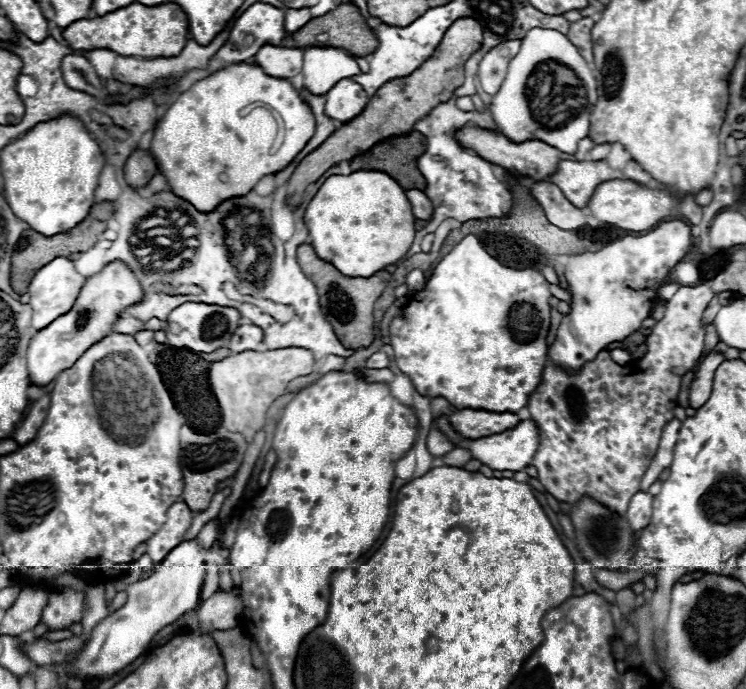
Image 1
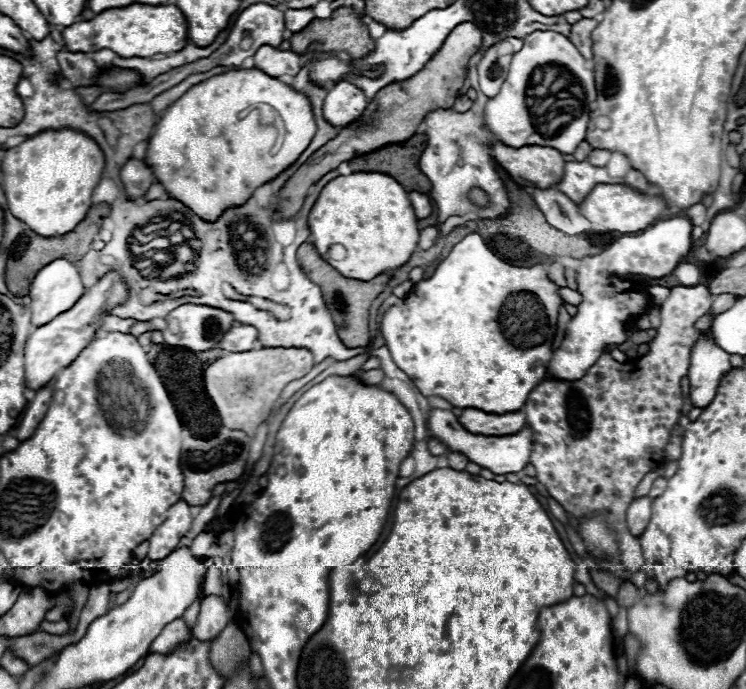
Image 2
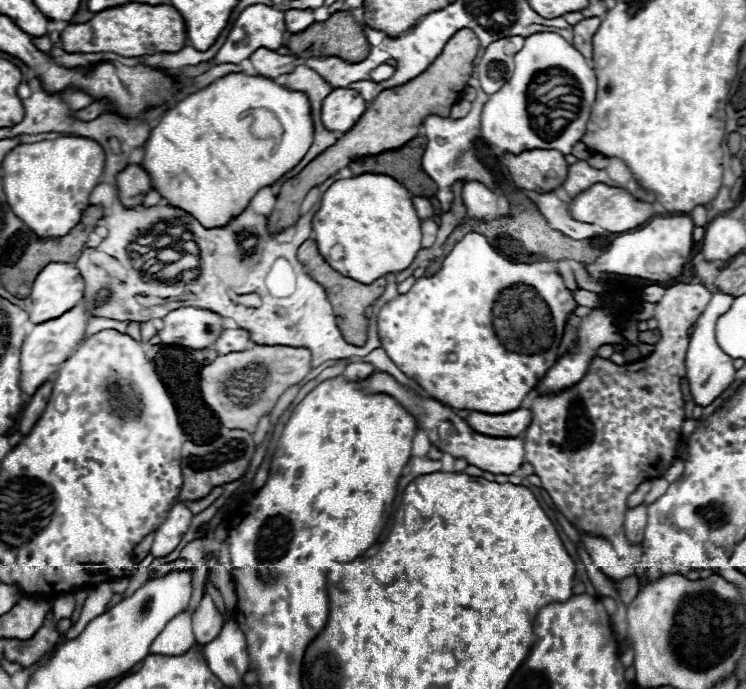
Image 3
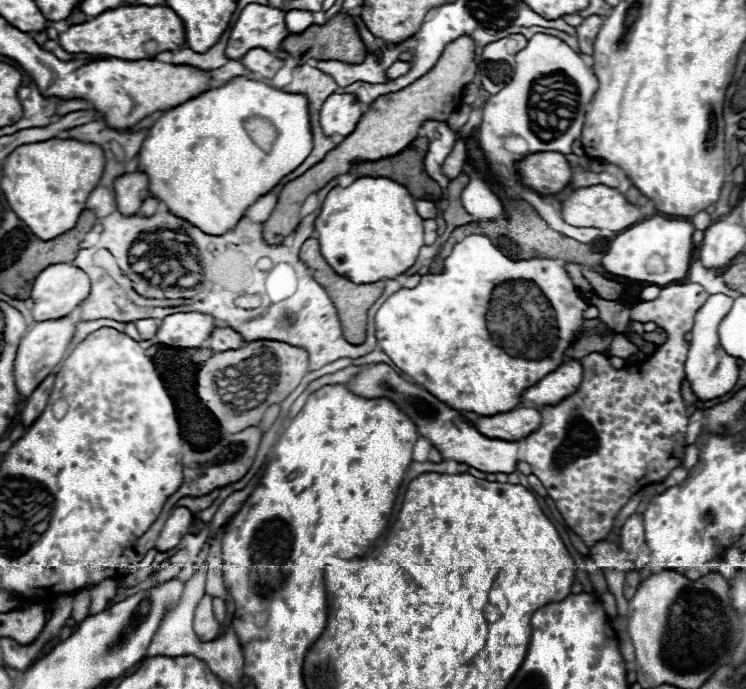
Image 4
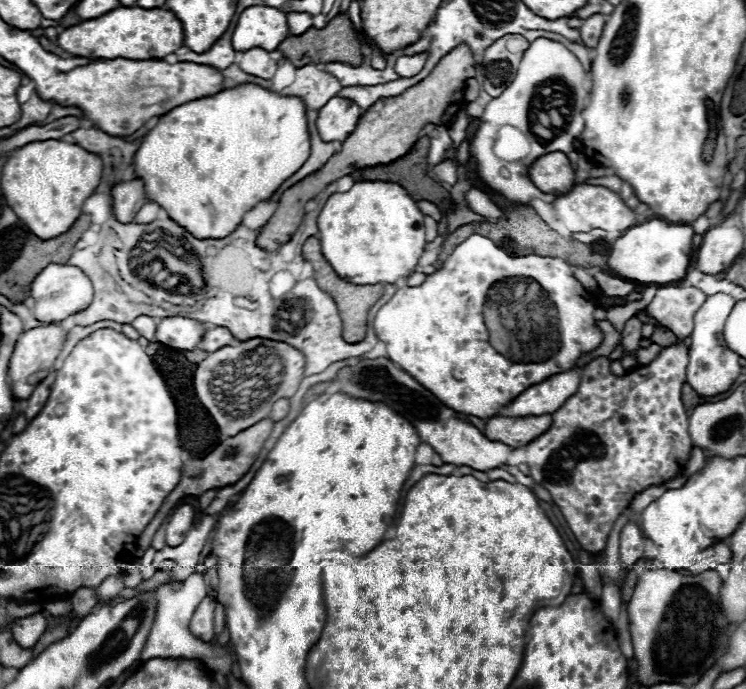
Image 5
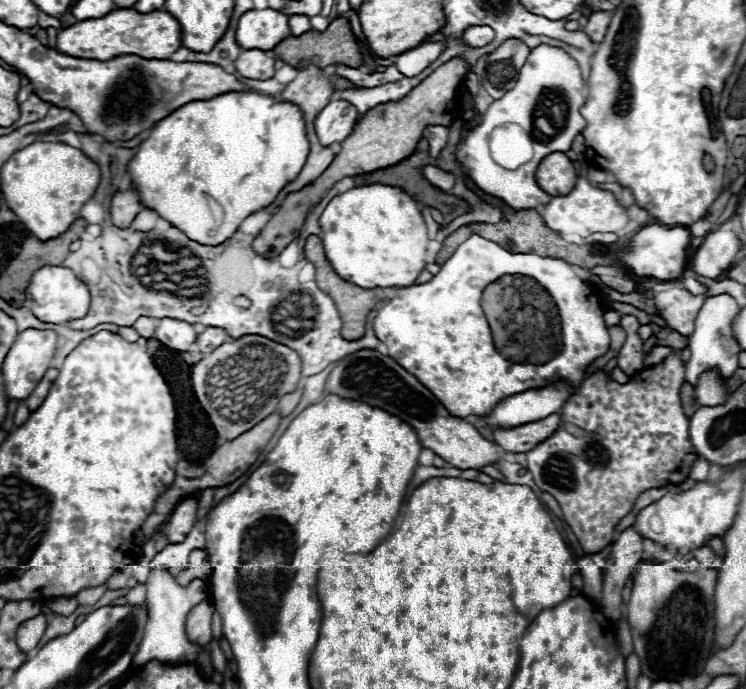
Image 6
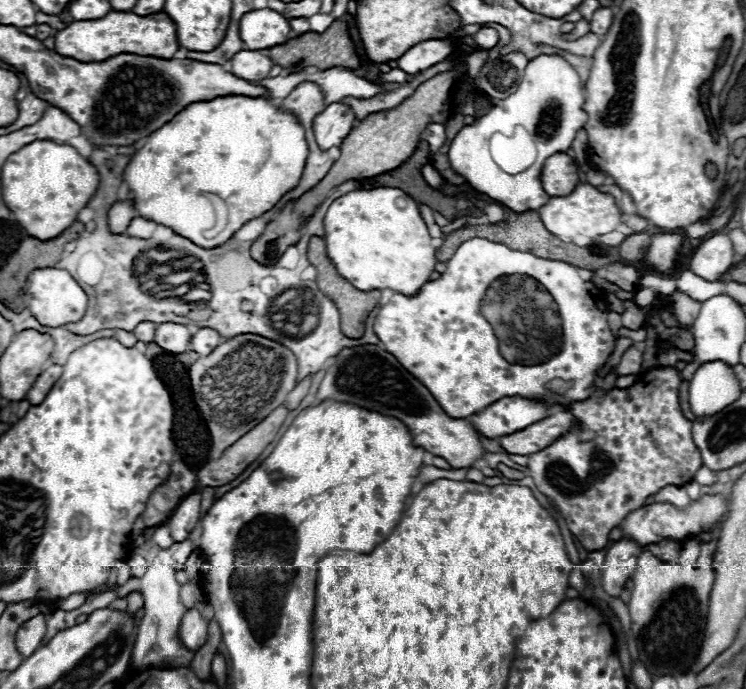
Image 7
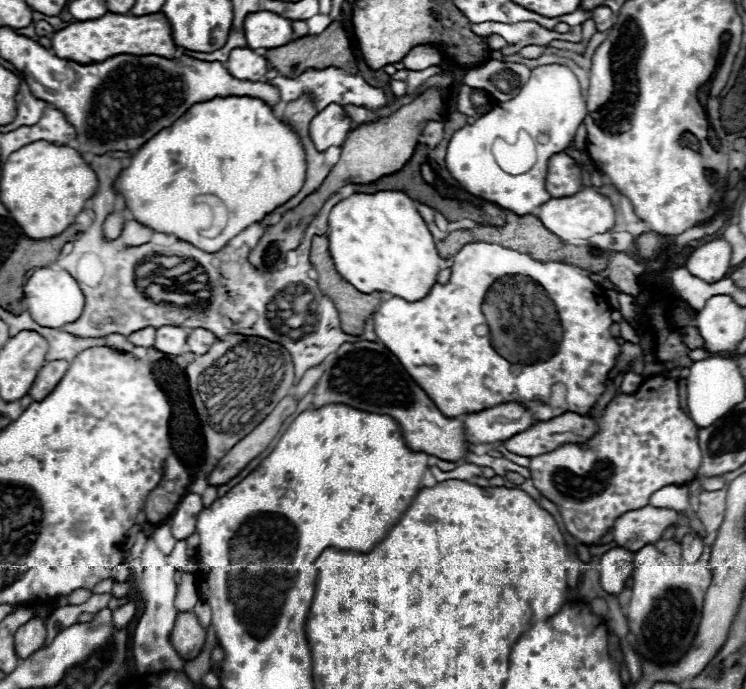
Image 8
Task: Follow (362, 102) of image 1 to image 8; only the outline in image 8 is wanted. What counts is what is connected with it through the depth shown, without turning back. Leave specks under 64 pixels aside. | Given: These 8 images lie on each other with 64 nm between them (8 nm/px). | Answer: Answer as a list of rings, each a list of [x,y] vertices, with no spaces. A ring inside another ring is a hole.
[[[330,104],[310,122],[310,140],[314,148],[322,152],[328,146],[342,146],[350,130],[352,120],[346,116],[344,108],[338,104]]]

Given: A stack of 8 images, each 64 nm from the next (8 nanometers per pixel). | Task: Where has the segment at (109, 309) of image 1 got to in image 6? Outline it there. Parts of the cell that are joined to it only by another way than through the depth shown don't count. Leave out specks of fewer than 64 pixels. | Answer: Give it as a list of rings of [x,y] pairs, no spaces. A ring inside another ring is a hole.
[[[28,328],[20,332],[10,346],[4,364],[2,364],[2,378],[4,378],[4,390],[6,396],[12,400],[24,400],[30,396],[30,390],[34,390],[34,384],[40,382],[42,374],[50,368],[50,360],[56,352],[56,332],[54,330],[34,330]]]

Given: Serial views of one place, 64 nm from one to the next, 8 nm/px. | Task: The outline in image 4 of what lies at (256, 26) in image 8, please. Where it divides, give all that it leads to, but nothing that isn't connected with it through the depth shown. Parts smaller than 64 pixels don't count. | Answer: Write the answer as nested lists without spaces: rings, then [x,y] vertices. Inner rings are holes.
[[[248,4],[232,32],[230,40],[226,46],[226,56],[228,58],[242,58],[246,50],[252,50],[254,46],[262,46],[264,50],[278,50],[282,40],[288,36],[288,28],[284,22],[284,12],[272,6],[262,6],[262,4]]]

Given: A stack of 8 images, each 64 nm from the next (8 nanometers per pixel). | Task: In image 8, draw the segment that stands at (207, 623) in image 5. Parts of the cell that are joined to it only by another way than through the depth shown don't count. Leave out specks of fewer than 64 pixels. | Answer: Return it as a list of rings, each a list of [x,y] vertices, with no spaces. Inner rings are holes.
[[[192,612],[178,614],[170,640],[172,640],[174,650],[178,650],[178,654],[184,660],[194,660],[198,656],[198,652],[204,646],[204,638],[206,638],[206,632],[200,626],[196,614]]]

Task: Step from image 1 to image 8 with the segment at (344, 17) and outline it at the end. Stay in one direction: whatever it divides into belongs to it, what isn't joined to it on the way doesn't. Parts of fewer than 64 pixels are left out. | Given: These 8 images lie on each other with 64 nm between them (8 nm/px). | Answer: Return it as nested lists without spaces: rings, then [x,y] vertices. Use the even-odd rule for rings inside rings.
[[[332,22],[322,34],[316,34],[316,36],[302,36],[294,42],[288,42],[280,48],[270,48],[266,54],[266,60],[270,62],[272,68],[276,68],[280,72],[280,76],[286,76],[286,78],[296,78],[300,76],[302,72],[314,68],[314,70],[324,70],[324,68],[330,68],[330,66],[336,66],[336,68],[342,68],[350,74],[356,74],[358,72],[358,64],[356,64],[356,58],[352,54],[352,48],[350,48],[350,40],[342,28],[340,22]]]

